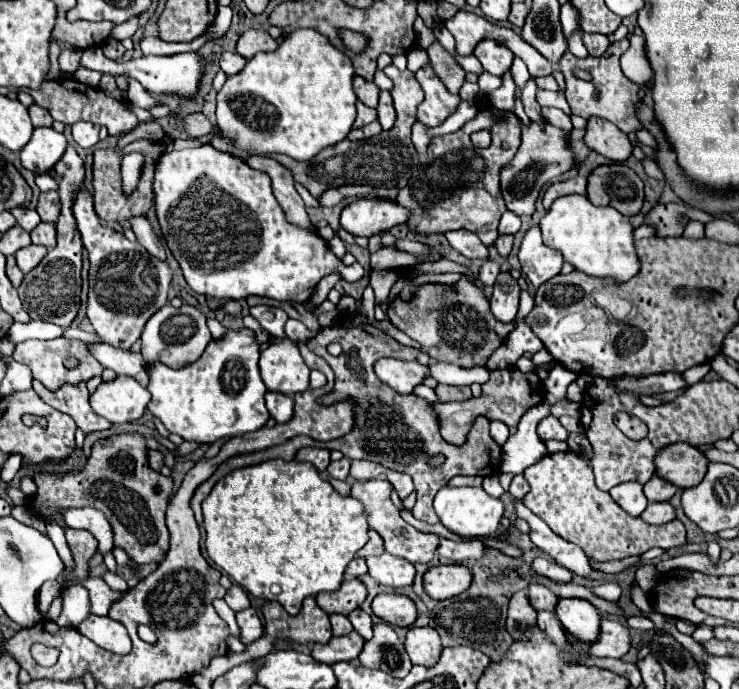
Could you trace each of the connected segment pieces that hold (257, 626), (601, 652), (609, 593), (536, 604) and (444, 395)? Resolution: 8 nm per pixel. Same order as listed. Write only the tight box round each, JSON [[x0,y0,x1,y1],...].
[[237,607,263,645],[591,619,631,659],[593,582,622,602],[529,583,557,613],[435,385,471,401]]

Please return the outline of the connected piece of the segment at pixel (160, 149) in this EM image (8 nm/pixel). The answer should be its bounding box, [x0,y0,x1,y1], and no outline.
[93,139,165,223]

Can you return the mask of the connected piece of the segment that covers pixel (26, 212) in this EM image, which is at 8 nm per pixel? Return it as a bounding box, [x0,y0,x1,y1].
[11,207,41,231]

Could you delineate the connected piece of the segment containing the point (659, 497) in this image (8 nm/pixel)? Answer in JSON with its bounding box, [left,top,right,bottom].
[645,475,677,503]

